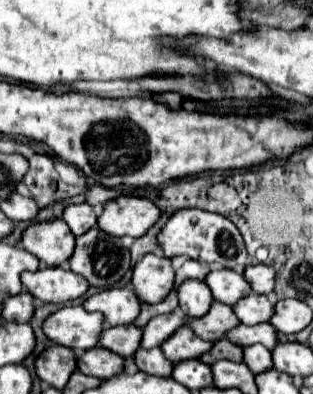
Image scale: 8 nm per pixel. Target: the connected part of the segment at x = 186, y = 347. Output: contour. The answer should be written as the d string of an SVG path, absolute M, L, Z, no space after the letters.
M184 326L184 330L178 330L172 336L174 336L172 340L168 340L168 342L164 342L164 346L160 346L172 364L200 358L204 352L208 352L214 346L212 342L206 342L200 336L196 336L194 330L186 328L186 326Z

